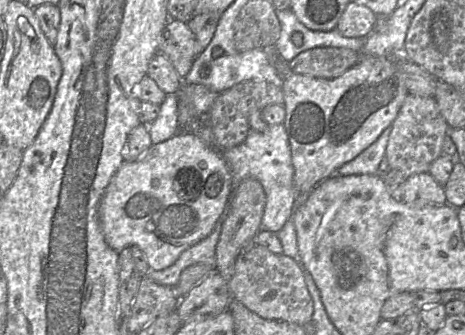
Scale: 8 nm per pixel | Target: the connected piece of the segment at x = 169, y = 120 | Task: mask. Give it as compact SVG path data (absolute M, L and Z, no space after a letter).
M166 94L164 101L159 107L158 116L148 127L152 144L164 142L179 132L177 96L175 94Z

